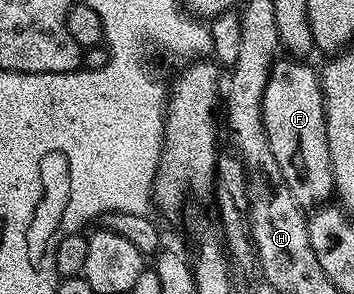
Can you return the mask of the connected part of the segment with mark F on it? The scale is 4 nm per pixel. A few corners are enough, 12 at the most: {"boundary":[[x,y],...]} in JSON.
{"boundary":[[287,56],[265,84],[273,160],[299,206],[335,194],[323,84]]}

